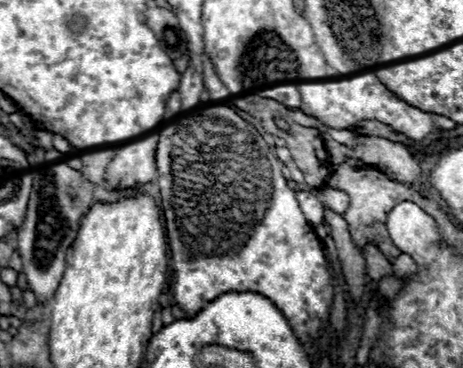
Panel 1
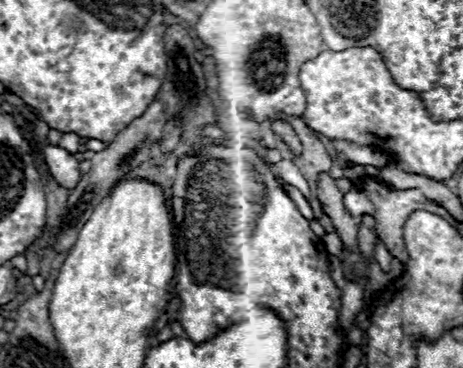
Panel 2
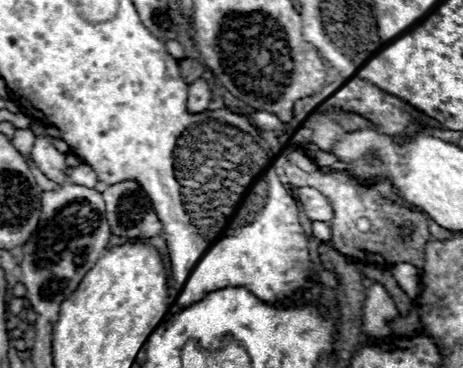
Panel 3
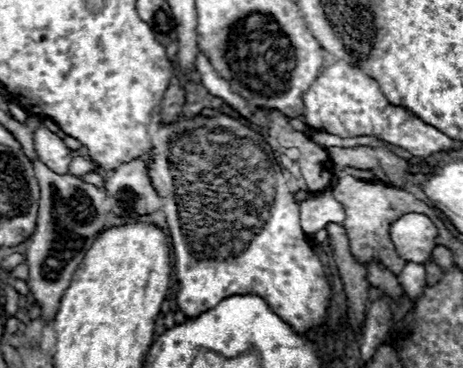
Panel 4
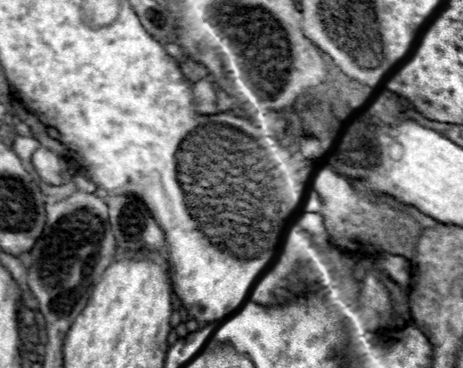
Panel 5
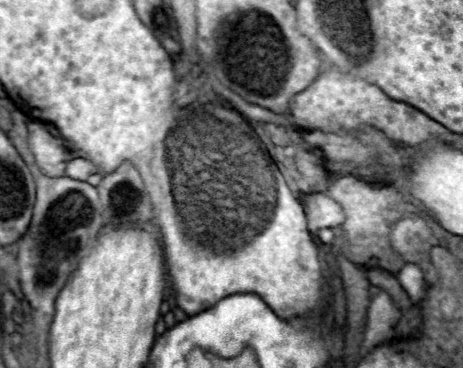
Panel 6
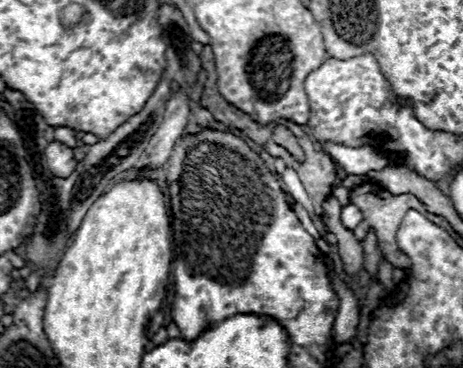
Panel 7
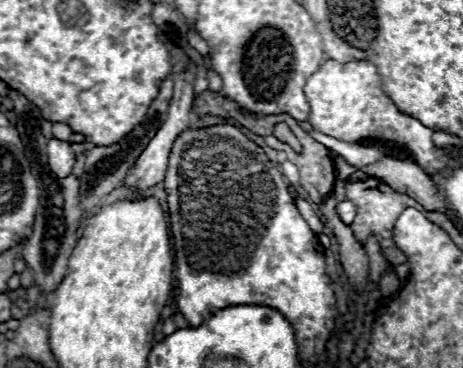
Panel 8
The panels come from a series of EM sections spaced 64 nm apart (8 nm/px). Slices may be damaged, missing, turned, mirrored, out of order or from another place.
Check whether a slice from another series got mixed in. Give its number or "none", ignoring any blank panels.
none

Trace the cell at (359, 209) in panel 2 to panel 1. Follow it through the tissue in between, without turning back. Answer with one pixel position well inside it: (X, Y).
(313, 204)

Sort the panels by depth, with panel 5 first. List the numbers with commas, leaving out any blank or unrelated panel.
5, 3, 6, 4, 1, 8, 7, 2

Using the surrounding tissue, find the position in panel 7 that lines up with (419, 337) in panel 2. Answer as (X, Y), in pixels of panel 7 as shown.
(421, 341)

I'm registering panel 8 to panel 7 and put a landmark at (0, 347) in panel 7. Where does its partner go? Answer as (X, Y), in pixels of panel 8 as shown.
(3, 351)

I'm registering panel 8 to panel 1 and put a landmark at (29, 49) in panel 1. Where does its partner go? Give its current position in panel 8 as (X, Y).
(26, 39)

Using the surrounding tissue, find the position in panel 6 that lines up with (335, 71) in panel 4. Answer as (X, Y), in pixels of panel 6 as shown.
(333, 73)

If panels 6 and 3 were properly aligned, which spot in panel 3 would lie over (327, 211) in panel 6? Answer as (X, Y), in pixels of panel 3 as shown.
(320, 205)

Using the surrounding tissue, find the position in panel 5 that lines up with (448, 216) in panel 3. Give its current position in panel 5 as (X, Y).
(443, 210)

